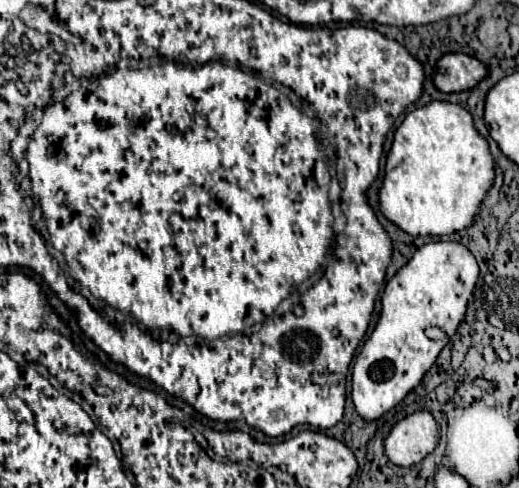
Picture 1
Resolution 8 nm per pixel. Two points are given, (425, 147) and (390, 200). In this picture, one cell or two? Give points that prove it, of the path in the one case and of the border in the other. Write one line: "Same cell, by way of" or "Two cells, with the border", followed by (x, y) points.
Same cell, by way of (420, 178)

